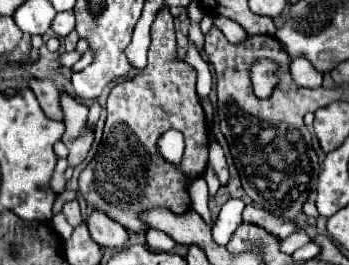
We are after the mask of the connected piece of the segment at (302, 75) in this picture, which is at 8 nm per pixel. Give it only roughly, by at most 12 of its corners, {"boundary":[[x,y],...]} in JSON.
{"boundary":[[296,57],[290,63],[298,87],[320,87],[322,75],[316,67]]}

